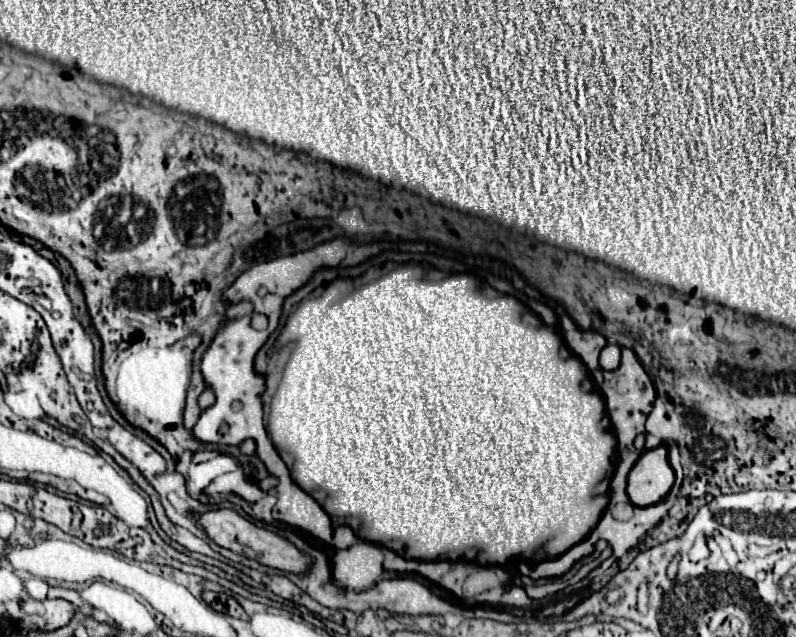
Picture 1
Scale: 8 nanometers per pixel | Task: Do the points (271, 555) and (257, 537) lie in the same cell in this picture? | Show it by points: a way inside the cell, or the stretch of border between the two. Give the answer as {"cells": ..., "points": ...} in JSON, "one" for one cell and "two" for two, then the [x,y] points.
{"cells":"one","points":[[265,545]]}

